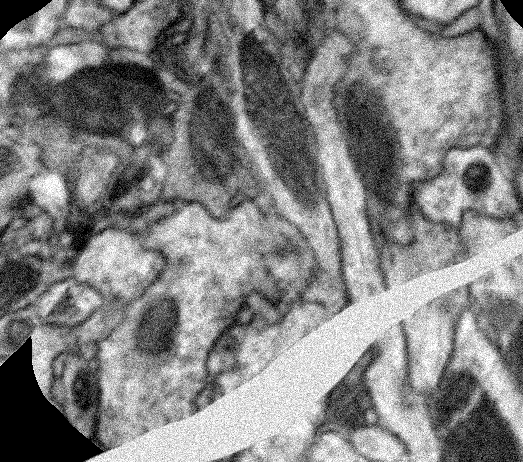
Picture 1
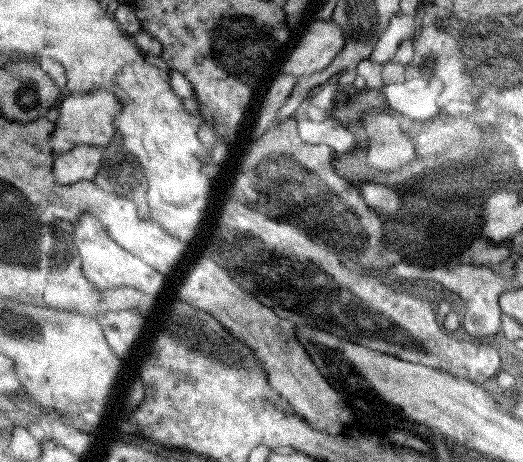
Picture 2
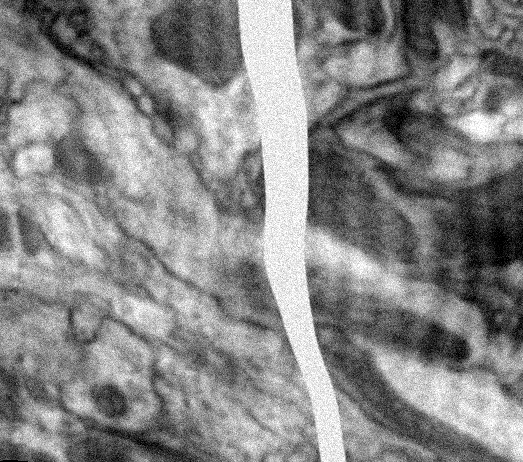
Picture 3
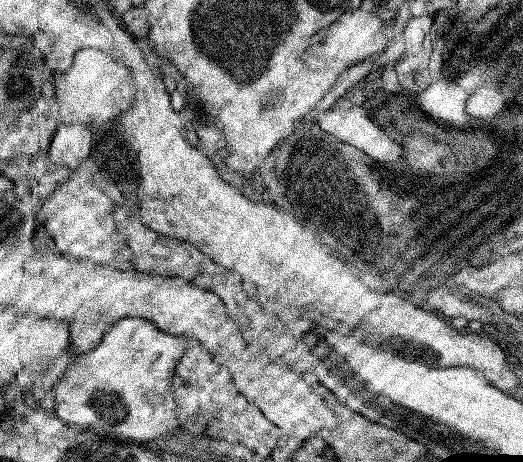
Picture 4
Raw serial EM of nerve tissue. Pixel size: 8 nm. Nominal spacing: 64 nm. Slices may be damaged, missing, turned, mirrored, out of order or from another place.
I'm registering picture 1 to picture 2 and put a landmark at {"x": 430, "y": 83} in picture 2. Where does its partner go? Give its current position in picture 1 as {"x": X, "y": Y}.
{"x": 27, "y": 189}

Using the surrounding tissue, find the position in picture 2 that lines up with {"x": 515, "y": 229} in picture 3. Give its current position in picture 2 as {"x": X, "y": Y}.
{"x": 458, "y": 223}

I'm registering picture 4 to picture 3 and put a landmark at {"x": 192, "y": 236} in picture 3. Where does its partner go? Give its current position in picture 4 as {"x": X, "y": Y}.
{"x": 227, "y": 225}

